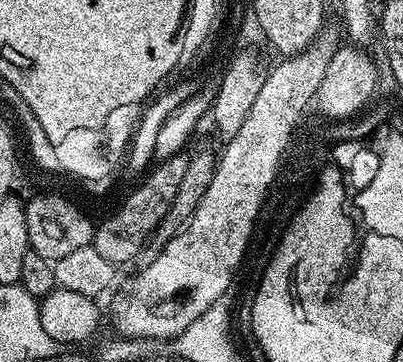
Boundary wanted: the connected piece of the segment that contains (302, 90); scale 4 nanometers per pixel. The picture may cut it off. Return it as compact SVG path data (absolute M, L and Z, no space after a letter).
M326 34L318 35L309 47L298 52L296 56L278 59L273 69L264 73L265 81L255 102L247 113L243 126L239 126L239 134L235 138L224 141L219 154L219 163L214 170L214 177L202 200L190 214L180 232L175 233L169 242L163 246L161 253L154 261L138 267L138 272L122 286L112 293L113 296L113 324L122 337L131 339L155 339L160 336L170 336L180 332L185 324L189 324L194 316L203 314L212 304L222 299L233 280L233 271L237 263L245 256L245 247L249 244L249 235L253 232L253 223L261 212L261 203L266 203L270 195L275 166L282 162L286 155L285 147L293 136L293 127L301 120L305 107L314 103L319 86L323 82L323 74L327 70L327 62L331 62L339 44Z

